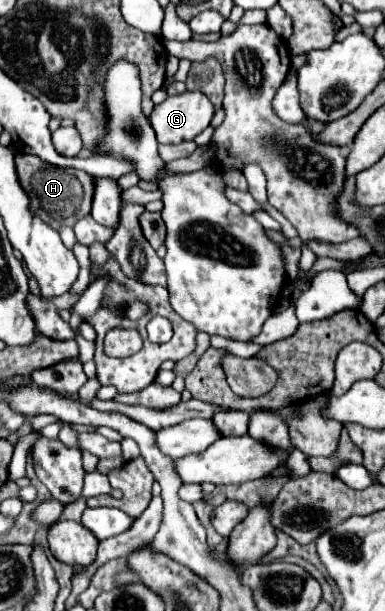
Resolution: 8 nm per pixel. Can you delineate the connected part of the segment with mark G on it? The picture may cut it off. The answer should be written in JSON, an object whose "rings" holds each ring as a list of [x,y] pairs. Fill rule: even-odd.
{"rings":[[[202,92],[168,96],[150,114],[152,128],[160,144],[180,144],[194,140],[212,120],[214,106]]]}

